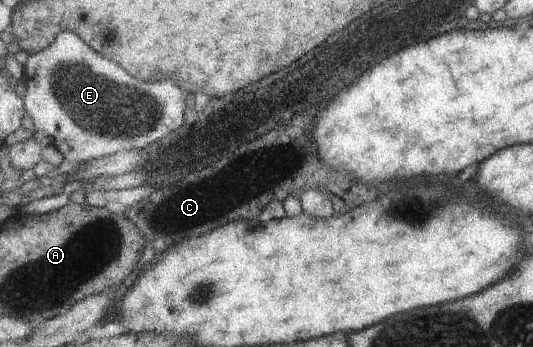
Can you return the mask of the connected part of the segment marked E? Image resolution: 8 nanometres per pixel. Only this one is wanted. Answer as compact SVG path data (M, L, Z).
M63 30L52 47L29 55L24 68L25 102L36 129L55 139L72 163L87 163L135 149L154 148L186 123L190 92L172 81L148 83L90 47L75 31Z

